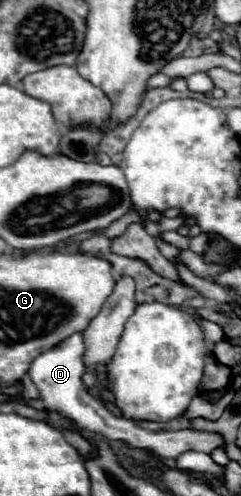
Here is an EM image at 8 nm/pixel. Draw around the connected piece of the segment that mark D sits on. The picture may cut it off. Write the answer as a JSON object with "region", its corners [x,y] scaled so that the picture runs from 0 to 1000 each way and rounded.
{"region":[[[332,671],[290,675],[282,683],[266,683],[257,692],[241,692],[232,700],[199,704],[191,712],[158,716],[133,736],[124,736],[124,760],[141,768],[141,776],[166,788],[166,804],[141,808],[141,825],[216,825],[241,829],[257,837],[274,837],[282,845],[299,845],[340,869],[398,869],[415,877],[432,877],[440,885],[473,885],[473,889],[515,889],[539,901],[564,905],[614,905],[664,921],[739,921],[788,905],[805,909],[838,909],[838,913],[880,913],[896,901],[929,897],[929,885],[905,873],[855,873],[855,869],[797,869],[797,865],[755,865],[755,869],[606,869],[589,861],[573,861],[556,849],[498,841],[490,833],[465,833],[448,821],[432,821],[398,800],[382,800],[357,780],[340,776],[340,756],[349,756],[349,732],[340,732],[340,716],[349,716],[349,688]]]}

